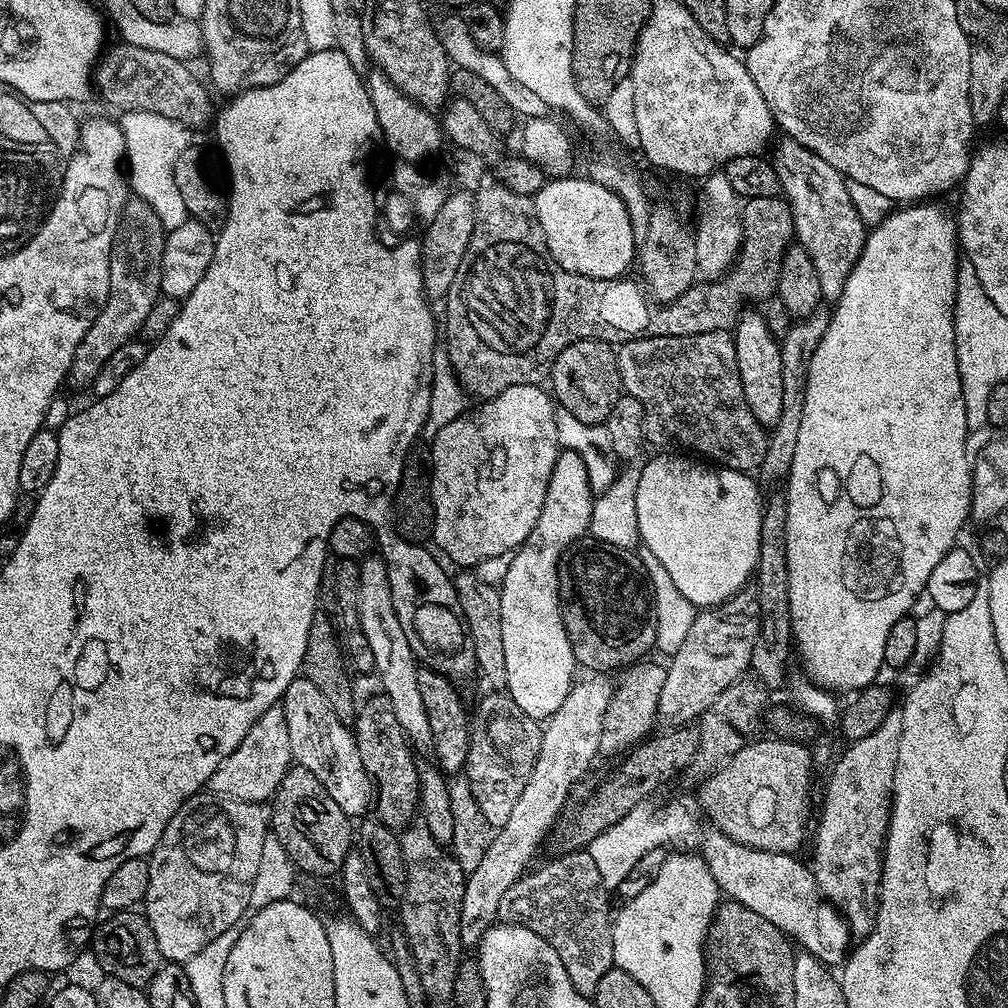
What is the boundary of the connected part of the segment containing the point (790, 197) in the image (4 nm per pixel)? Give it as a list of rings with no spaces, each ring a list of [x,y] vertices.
[[[791,138],[781,139],[781,144],[776,148],[776,157],[771,157],[770,163],[778,175],[780,175],[780,186],[789,207],[792,208],[793,226],[795,228],[795,239],[810,254],[814,262],[814,270],[818,270],[818,286],[822,286],[822,297],[825,301],[835,302],[840,299],[846,278],[852,272],[852,268],[858,262],[858,258],[864,249],[866,239],[866,225],[855,205],[852,204],[848,193],[846,177],[830,162],[818,158],[806,146],[802,146]]]

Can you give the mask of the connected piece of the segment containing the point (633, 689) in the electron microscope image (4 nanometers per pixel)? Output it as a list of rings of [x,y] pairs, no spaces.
[[[637,662],[623,673],[620,685],[615,685],[608,709],[604,715],[604,725],[600,735],[600,752],[627,753],[636,747],[653,731],[652,723],[658,720],[658,698],[662,694],[662,682],[666,682],[667,667],[661,664]]]

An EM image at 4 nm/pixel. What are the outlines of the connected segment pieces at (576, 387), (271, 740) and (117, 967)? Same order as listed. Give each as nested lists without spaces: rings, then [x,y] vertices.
[[[579,340],[570,346],[560,349],[558,358],[552,363],[550,373],[551,395],[559,407],[570,410],[574,418],[578,418],[587,424],[603,424],[607,421],[610,410],[614,410],[614,402],[622,395],[622,385],[620,382],[620,371],[616,361],[617,349],[613,345],[607,344],[605,340]]]
[[[280,704],[270,706],[250,730],[246,738],[238,742],[234,754],[230,754],[214,770],[207,787],[218,796],[228,796],[231,800],[245,800],[251,804],[264,804],[276,795],[278,786],[289,768],[293,767],[290,730],[286,730],[286,714]]]
[[[140,910],[114,912],[107,918],[109,920],[99,921],[90,941],[90,952],[96,955],[101,973],[118,978],[135,988],[147,989],[156,971],[162,967],[162,957],[154,938],[154,930],[150,930],[150,922]]]

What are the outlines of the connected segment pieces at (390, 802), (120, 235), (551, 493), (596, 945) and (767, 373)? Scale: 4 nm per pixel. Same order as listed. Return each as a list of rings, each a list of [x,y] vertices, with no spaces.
[[[386,698],[368,700],[359,705],[354,717],[354,735],[358,746],[358,758],[366,766],[366,774],[372,783],[374,793],[375,819],[385,828],[403,830],[413,823],[420,803],[420,769],[412,761],[408,749],[409,737],[405,735],[391,702]]]
[[[138,198],[132,205],[129,205],[127,215],[124,218],[124,225],[116,228],[116,243],[112,245],[108,297],[98,314],[98,318],[94,318],[90,330],[86,330],[82,342],[78,342],[78,350],[72,359],[72,369],[69,370],[67,375],[67,379],[70,381],[70,384],[72,380],[74,387],[87,389],[91,386],[98,378],[98,370],[102,370],[102,366],[106,366],[110,354],[114,354],[119,347],[131,341],[146,322],[146,314],[150,314],[154,302],[160,299],[162,295],[160,279],[164,275],[160,267],[162,266],[162,258],[164,257],[165,239],[166,230],[162,226],[158,214],[154,212],[146,201]]]
[[[561,451],[546,486],[546,498],[542,502],[538,522],[534,522],[534,530],[530,530],[527,538],[515,549],[514,562],[498,587],[502,608],[503,651],[506,653],[507,693],[529,718],[537,722],[547,721],[558,710],[558,706],[562,706],[574,683],[572,671],[577,671],[578,668],[560,613],[560,559],[567,548],[577,543],[576,539],[583,532],[585,535],[589,531],[593,499],[590,478],[586,474],[582,458],[576,452]]]
[[[586,850],[566,852],[557,855],[545,868],[536,873],[525,874],[514,882],[502,894],[502,902],[498,906],[498,917],[506,924],[521,924],[523,928],[534,930],[562,958],[562,966],[566,966],[566,974],[570,974],[570,982],[574,990],[581,994],[595,993],[598,982],[602,982],[602,974],[612,969],[614,946],[612,945],[613,917],[608,916],[609,889],[604,886],[604,879],[598,874],[598,866],[594,866],[594,858]]]
[[[743,315],[735,324],[738,374],[746,394],[746,402],[758,423],[774,426],[782,418],[782,354],[777,337],[772,337],[768,324],[760,316]]]

